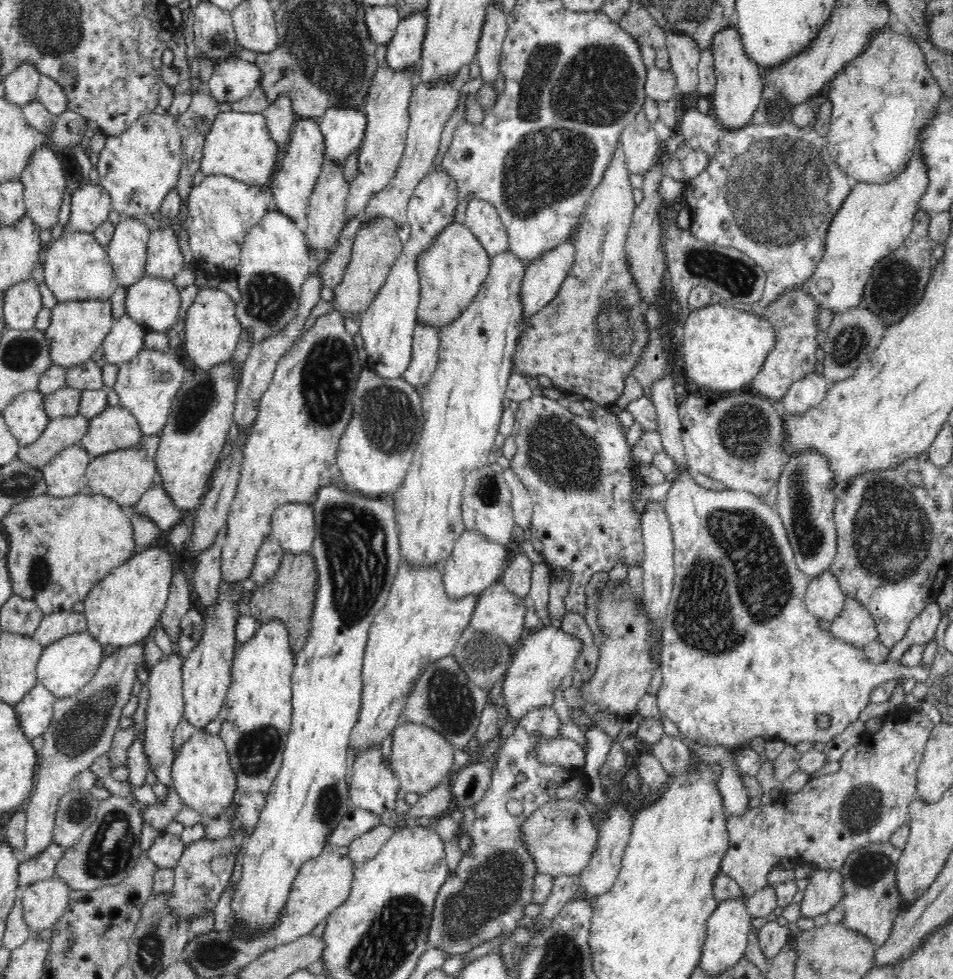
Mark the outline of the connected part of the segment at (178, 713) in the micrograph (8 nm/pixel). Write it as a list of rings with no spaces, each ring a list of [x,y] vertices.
[[[175,650],[172,654],[163,656],[149,670],[147,680],[149,698],[145,712],[144,755],[148,758],[149,767],[154,769],[158,781],[167,787],[173,787],[171,778],[171,767],[175,758],[173,734],[184,716],[185,709],[182,688],[183,658],[184,654]]]

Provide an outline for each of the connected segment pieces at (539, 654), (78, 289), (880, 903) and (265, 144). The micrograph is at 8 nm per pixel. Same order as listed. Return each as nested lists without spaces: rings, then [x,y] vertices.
[[[541,627],[524,635],[513,648],[510,667],[501,683],[508,720],[520,720],[531,710],[552,707],[554,690],[559,688],[564,676],[574,672],[574,660],[580,652],[582,641],[562,629]]]
[[[65,230],[58,240],[51,241],[43,249],[41,263],[45,284],[54,294],[57,303],[88,300],[106,302],[120,286],[115,280],[105,247],[96,240],[92,232]]]
[[[889,840],[872,843],[854,850],[840,868],[844,890],[841,901],[844,918],[841,924],[850,930],[858,931],[877,947],[888,940],[896,916],[905,909],[896,883],[896,864],[901,852],[902,849],[896,848]]]
[[[229,111],[216,114],[204,140],[200,170],[205,176],[226,175],[247,185],[264,186],[272,178],[278,162],[278,145],[270,137],[262,113]]]

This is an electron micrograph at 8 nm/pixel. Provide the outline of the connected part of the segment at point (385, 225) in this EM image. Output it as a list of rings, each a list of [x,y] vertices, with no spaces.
[[[380,217],[375,223],[363,225],[362,228],[360,226],[354,238],[352,256],[346,266],[344,279],[333,289],[334,299],[330,301],[333,303],[332,311],[336,310],[346,318],[368,310],[374,298],[384,287],[388,274],[403,249],[403,243],[398,237],[398,227],[394,220],[386,217]]]

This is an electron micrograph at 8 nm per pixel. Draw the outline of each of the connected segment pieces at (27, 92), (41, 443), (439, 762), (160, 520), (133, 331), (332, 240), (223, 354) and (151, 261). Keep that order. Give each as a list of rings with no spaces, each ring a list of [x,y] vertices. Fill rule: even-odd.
[[[24,61],[17,70],[4,78],[5,99],[21,107],[34,101],[40,78],[36,65]]]
[[[80,414],[50,420],[36,442],[19,448],[17,458],[42,471],[61,450],[80,444],[89,421]]]
[[[401,721],[393,730],[392,758],[389,765],[399,781],[401,793],[427,794],[449,778],[454,765],[454,746],[433,728]]]
[[[162,483],[152,485],[127,512],[130,515],[138,514],[150,518],[161,531],[171,529],[183,520],[183,512],[176,508]]]
[[[126,315],[113,320],[110,329],[101,347],[106,362],[117,365],[131,362],[143,349],[148,331],[138,321]]]
[[[326,159],[321,168],[320,176],[310,194],[306,218],[308,226],[304,230],[304,236],[308,243],[308,248],[313,248],[317,252],[330,250],[337,244],[340,233],[345,226],[345,212],[348,190],[351,183],[344,177],[343,167],[336,161]]]
[[[214,288],[200,290],[185,317],[186,354],[194,362],[196,369],[208,370],[230,359],[243,334],[242,325],[236,315],[236,306],[228,293]]]
[[[172,224],[166,226],[166,228],[150,230],[146,248],[146,266],[144,266],[145,276],[173,280],[185,268],[184,254],[180,251],[178,237],[176,237],[174,230],[175,228]]]

